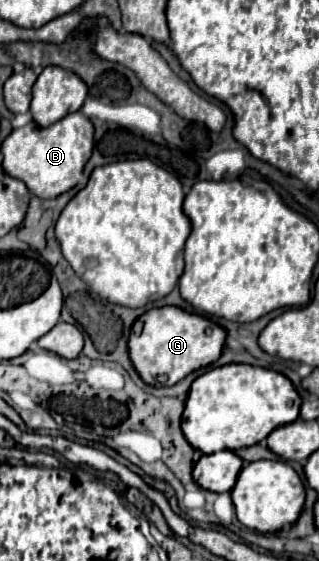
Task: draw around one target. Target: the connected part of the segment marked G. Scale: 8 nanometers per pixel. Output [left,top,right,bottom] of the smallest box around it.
[129,307,227,385]

